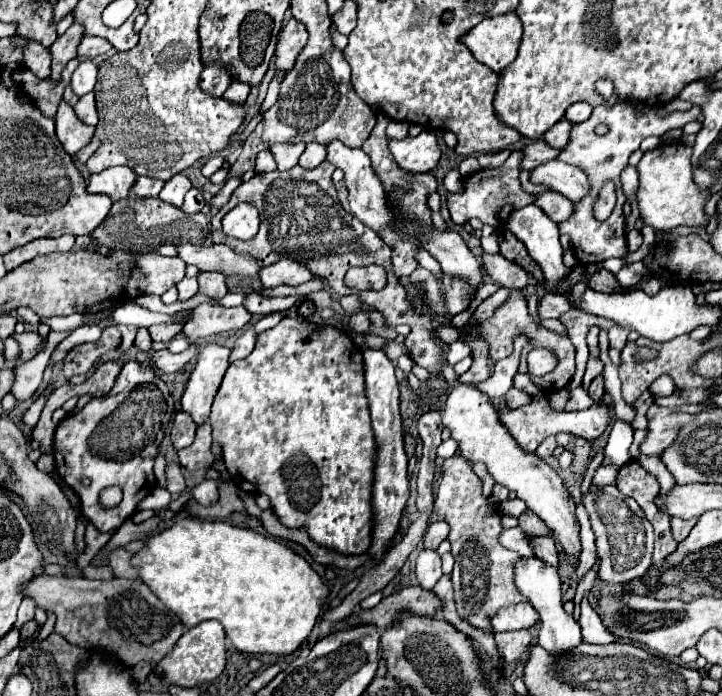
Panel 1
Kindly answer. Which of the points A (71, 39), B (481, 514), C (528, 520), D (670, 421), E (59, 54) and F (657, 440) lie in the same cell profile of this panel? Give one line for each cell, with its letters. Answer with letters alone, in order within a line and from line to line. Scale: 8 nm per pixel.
A E
B
C
D F

